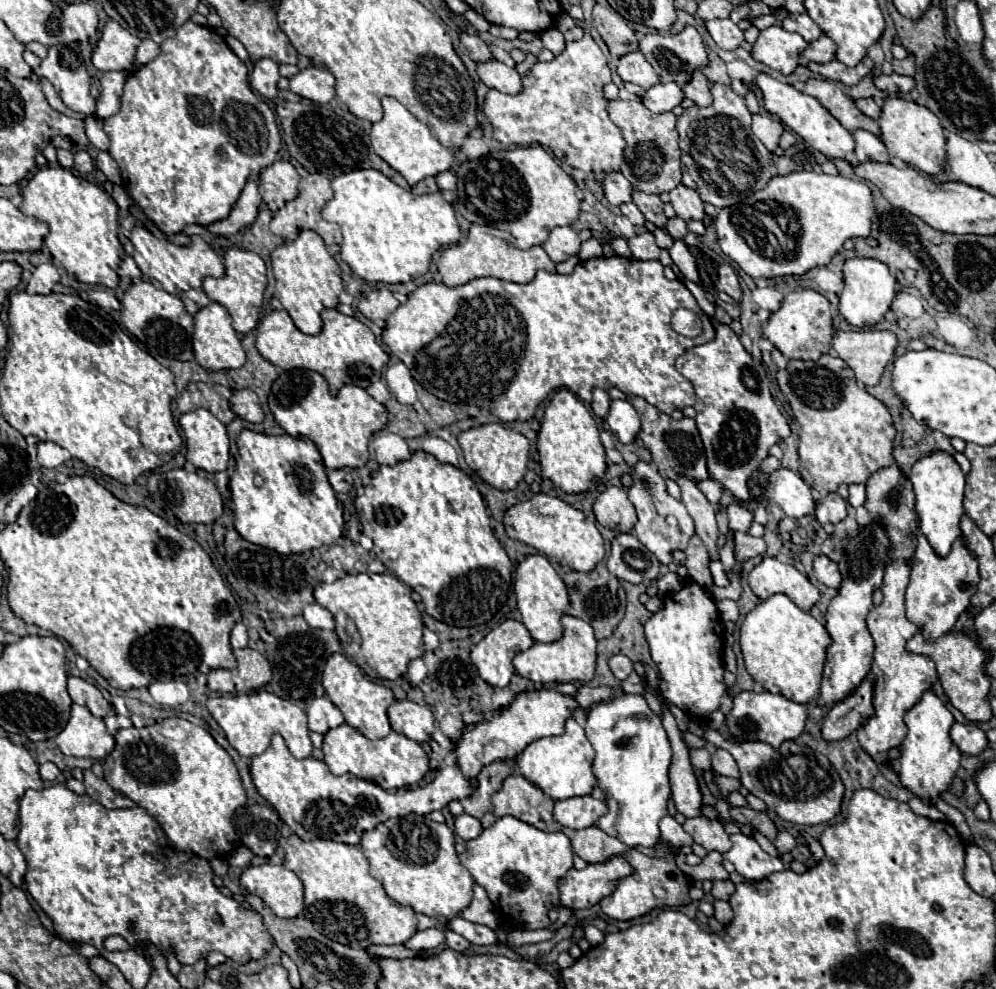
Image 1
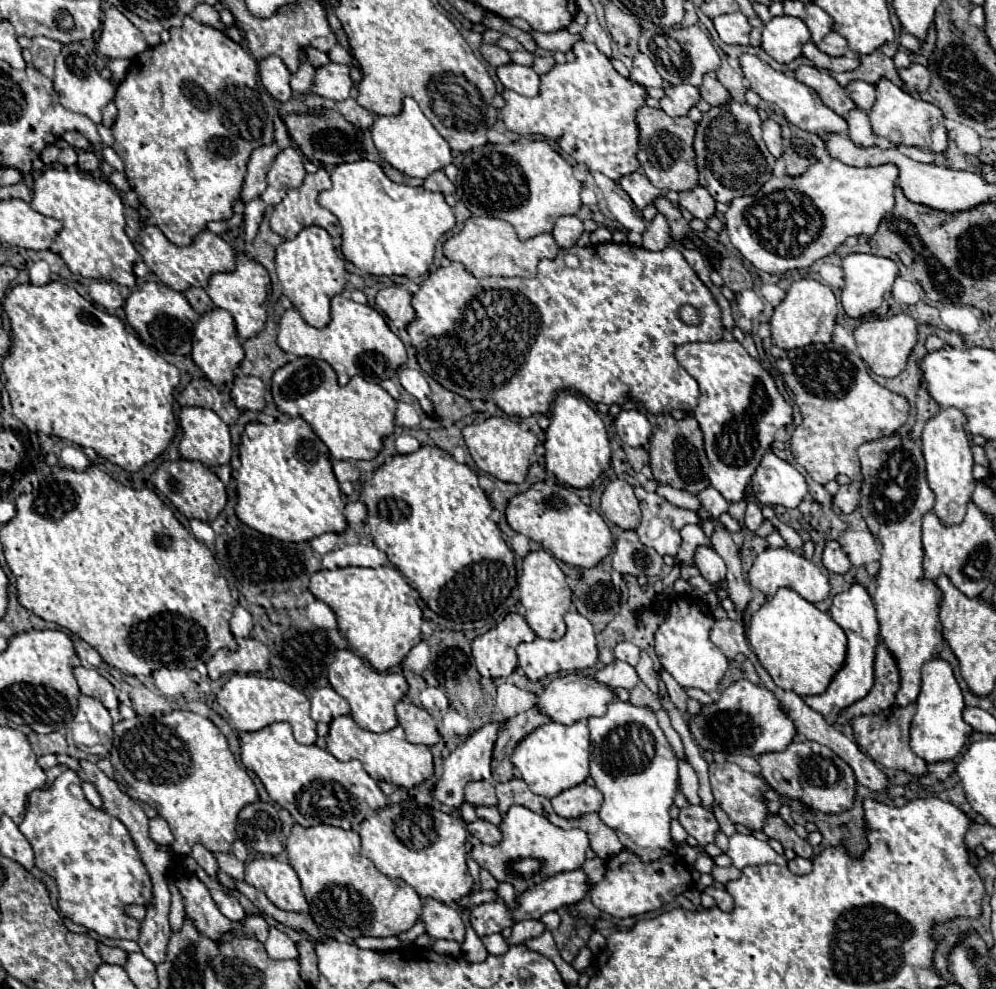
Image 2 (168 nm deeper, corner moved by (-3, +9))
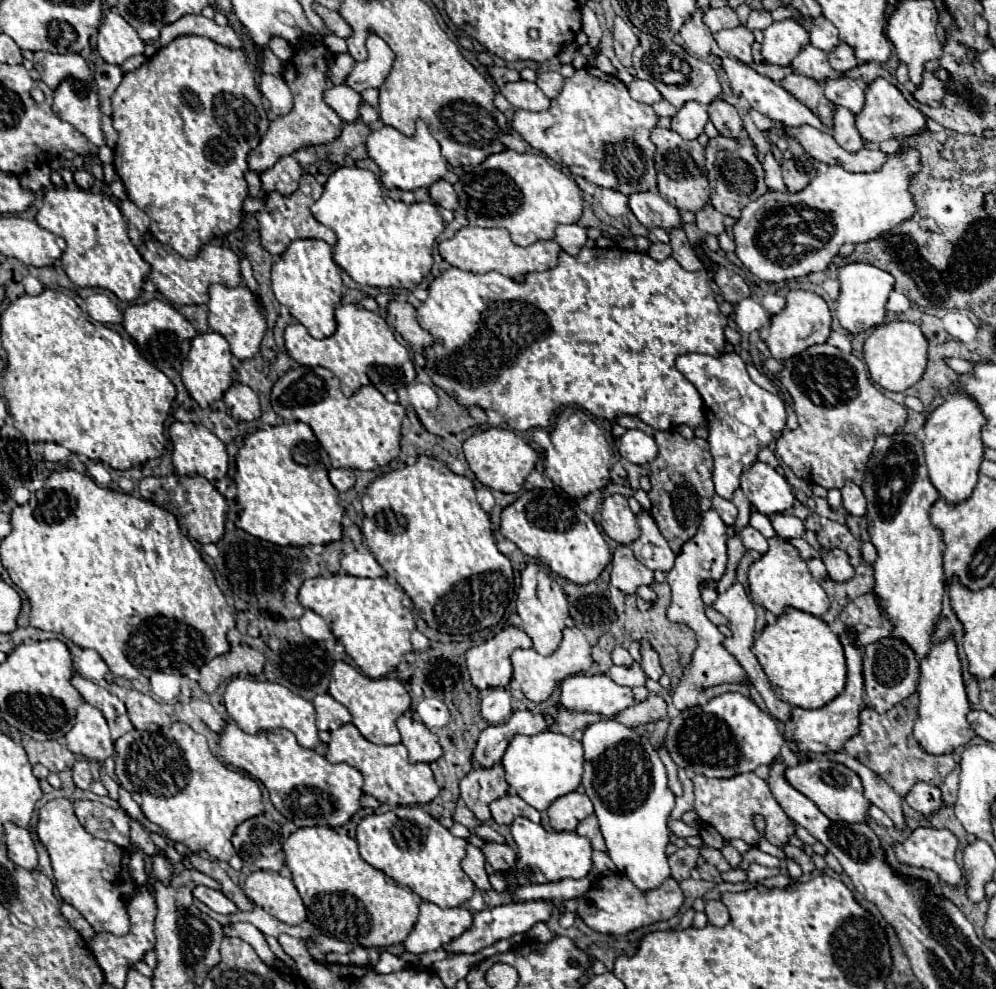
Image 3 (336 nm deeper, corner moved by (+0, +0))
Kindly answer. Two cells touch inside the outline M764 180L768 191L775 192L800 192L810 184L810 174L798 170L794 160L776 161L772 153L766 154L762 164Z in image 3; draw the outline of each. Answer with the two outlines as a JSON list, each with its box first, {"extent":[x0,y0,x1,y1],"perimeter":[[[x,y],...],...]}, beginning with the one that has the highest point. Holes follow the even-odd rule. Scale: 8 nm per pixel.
[{"extent":[762,153,787,192],"perimeter":[[[772,153],[766,154],[762,167],[768,191],[787,192],[786,184],[783,182],[781,163],[776,161]]]},{"extent":[781,159,810,192],"perimeter":[[[784,159],[781,162],[781,171],[787,192],[800,192],[810,184],[810,174],[804,170],[798,170],[798,164],[794,160]]]}]

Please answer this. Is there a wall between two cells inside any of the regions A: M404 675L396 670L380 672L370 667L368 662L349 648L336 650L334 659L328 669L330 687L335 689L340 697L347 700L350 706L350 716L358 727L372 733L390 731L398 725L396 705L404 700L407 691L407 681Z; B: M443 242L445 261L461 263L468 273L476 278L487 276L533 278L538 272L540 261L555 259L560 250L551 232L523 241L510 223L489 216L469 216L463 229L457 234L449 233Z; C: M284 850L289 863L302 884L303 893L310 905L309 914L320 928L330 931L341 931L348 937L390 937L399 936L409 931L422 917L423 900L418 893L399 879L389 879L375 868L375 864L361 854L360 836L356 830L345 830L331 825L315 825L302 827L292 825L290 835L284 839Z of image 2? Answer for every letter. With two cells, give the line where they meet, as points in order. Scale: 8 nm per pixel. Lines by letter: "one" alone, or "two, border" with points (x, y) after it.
A: one
B: one
C: one

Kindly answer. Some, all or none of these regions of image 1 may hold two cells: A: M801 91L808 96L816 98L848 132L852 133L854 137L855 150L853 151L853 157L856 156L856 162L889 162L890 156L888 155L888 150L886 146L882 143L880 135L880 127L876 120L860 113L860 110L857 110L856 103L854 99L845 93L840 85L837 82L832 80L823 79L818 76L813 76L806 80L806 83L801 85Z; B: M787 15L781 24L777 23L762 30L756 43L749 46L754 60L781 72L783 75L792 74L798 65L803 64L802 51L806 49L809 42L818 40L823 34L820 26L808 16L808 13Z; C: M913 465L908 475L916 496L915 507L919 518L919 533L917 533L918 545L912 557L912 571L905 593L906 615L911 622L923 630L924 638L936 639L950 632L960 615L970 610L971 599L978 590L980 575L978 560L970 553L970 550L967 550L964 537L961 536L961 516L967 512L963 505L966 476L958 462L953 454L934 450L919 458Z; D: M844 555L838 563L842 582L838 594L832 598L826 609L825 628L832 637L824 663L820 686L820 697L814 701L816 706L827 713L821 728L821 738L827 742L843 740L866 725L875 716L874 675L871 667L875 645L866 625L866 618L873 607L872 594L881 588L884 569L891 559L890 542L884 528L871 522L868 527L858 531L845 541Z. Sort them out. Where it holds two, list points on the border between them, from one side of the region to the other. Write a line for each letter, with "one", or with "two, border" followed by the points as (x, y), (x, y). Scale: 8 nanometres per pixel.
A: two, border (852, 133), (860, 128), (878, 135)
B: two, border (779, 24), (789, 31), (799, 33), (808, 42)
C: two, border (919, 533), (942, 556), (947, 554), (952, 543), (960, 536)
D: two, border (870, 674), (853, 692), (842, 701), (835, 703), (826, 712)

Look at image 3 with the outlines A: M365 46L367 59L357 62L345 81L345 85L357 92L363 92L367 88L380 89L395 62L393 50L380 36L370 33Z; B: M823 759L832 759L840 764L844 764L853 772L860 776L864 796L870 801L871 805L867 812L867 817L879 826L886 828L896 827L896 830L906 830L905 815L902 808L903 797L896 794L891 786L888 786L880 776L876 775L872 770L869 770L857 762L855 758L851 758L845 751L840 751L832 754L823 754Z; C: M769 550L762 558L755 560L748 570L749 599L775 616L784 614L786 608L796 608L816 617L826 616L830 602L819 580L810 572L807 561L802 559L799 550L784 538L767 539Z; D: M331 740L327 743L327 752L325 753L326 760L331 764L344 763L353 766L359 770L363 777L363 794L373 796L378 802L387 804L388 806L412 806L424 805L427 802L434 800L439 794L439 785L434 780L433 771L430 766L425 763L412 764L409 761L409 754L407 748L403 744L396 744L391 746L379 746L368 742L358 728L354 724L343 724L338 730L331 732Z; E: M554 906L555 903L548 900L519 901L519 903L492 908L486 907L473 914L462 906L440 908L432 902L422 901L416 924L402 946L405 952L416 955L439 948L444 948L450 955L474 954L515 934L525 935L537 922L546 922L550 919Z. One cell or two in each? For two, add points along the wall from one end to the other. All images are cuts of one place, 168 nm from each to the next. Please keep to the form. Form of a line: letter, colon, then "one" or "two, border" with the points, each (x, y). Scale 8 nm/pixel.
A: one
B: two, border (871, 805), (876, 805), (891, 820), (894, 826)
C: one
D: one
E: two, border (473, 914), (471, 924), (442, 947)

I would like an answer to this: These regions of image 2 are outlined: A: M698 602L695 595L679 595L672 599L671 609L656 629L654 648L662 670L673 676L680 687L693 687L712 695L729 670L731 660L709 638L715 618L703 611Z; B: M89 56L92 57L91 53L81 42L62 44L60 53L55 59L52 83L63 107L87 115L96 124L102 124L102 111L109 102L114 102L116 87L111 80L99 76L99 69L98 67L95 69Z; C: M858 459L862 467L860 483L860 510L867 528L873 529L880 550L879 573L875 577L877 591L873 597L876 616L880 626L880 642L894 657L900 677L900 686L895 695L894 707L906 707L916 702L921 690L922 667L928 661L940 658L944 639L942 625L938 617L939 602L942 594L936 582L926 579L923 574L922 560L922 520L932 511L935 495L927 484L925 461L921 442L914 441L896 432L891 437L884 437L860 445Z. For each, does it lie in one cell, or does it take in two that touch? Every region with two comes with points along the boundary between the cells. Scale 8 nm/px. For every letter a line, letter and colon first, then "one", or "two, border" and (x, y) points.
A: one
B: one
C: one

